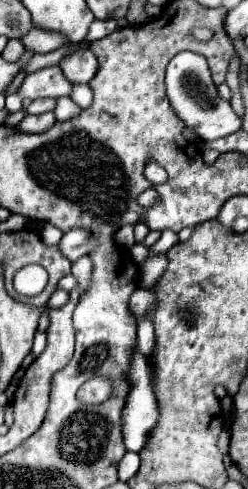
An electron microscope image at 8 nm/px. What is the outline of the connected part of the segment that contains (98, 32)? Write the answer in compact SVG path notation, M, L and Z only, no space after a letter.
M106 19L106 21L94 21L88 29L88 35L82 43L92 43L92 41L98 41L106 35L110 35L112 31L116 29L122 29L128 25L128 19Z

